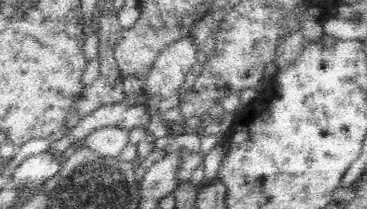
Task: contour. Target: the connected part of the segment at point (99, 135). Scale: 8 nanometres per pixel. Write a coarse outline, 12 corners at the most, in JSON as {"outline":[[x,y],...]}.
{"outline":[[101,127],[86,137],[86,146],[103,157],[118,157],[129,131]]}

